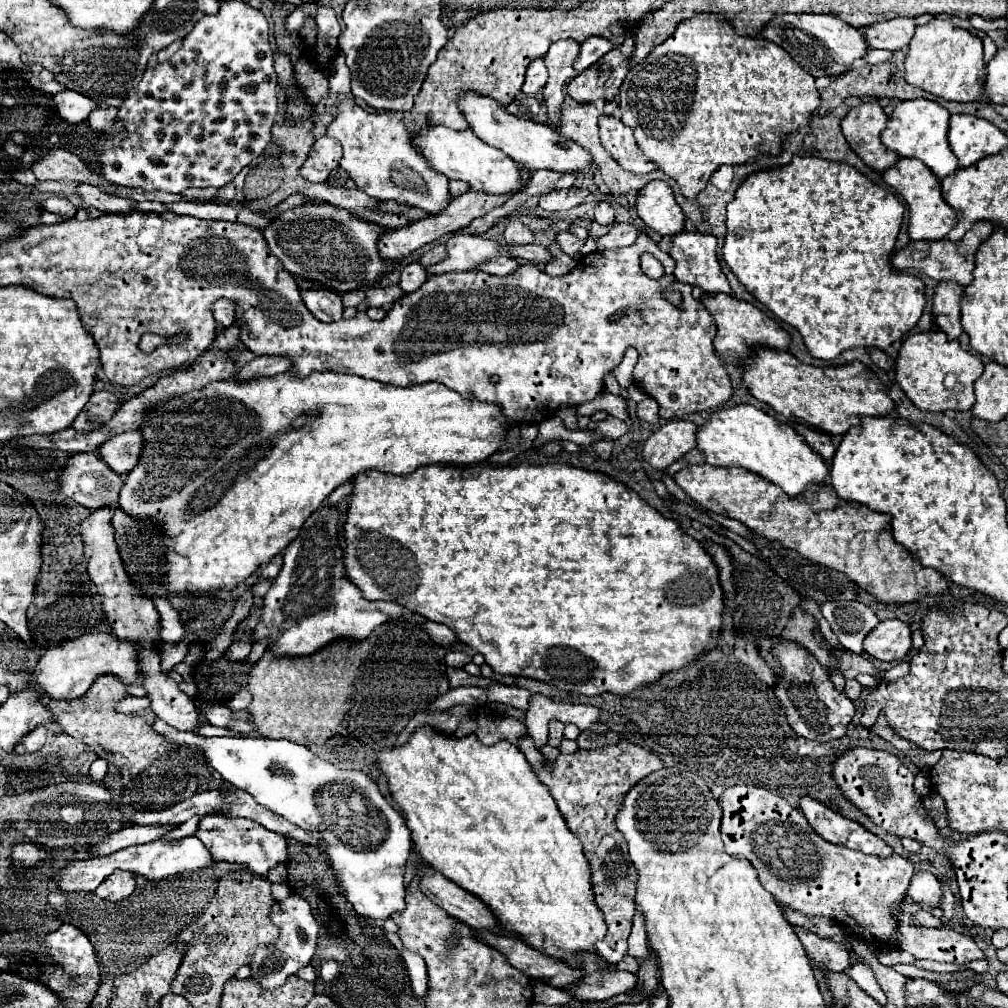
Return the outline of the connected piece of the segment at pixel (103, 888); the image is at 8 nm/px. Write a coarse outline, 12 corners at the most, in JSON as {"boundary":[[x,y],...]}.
{"boundary":[[114,871],[94,891],[108,901],[122,901],[136,889],[134,875]]}

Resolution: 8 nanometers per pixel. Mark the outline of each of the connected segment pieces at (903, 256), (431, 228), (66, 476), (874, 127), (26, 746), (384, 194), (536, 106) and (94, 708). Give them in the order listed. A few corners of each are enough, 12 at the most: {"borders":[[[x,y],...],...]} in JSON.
{"borders":[[[978,221],[960,243],[910,241],[892,259],[936,281],[970,285],[976,249],[994,233]],[[466,191],[422,221],[386,229],[382,259],[402,261],[468,227],[508,197]],[[98,453],[72,455],[60,491],[90,511],[116,509],[124,479]],[[878,103],[852,107],[842,133],[874,171],[900,157],[886,149],[880,133],[888,115]],[[36,727],[16,745],[20,755],[36,753],[46,743],[46,727]],[[342,99],[326,135],[376,199],[428,213],[448,179],[414,149],[404,113]],[[516,97],[506,111],[514,117],[536,119],[541,103]],[[118,677],[44,703],[116,765],[122,803],[162,811],[210,783],[202,753],[134,713]]]}

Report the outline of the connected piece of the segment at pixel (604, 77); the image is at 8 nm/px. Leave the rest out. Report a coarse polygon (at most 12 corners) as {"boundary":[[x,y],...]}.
{"boundary":[[634,39],[574,77],[578,103],[614,101],[630,69]]}

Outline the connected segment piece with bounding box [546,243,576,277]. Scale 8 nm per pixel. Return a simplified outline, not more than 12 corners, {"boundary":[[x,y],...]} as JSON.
{"boundary":[[556,243],[548,247],[554,259],[546,263],[546,273],[562,277],[574,269],[574,257],[560,253]]}

